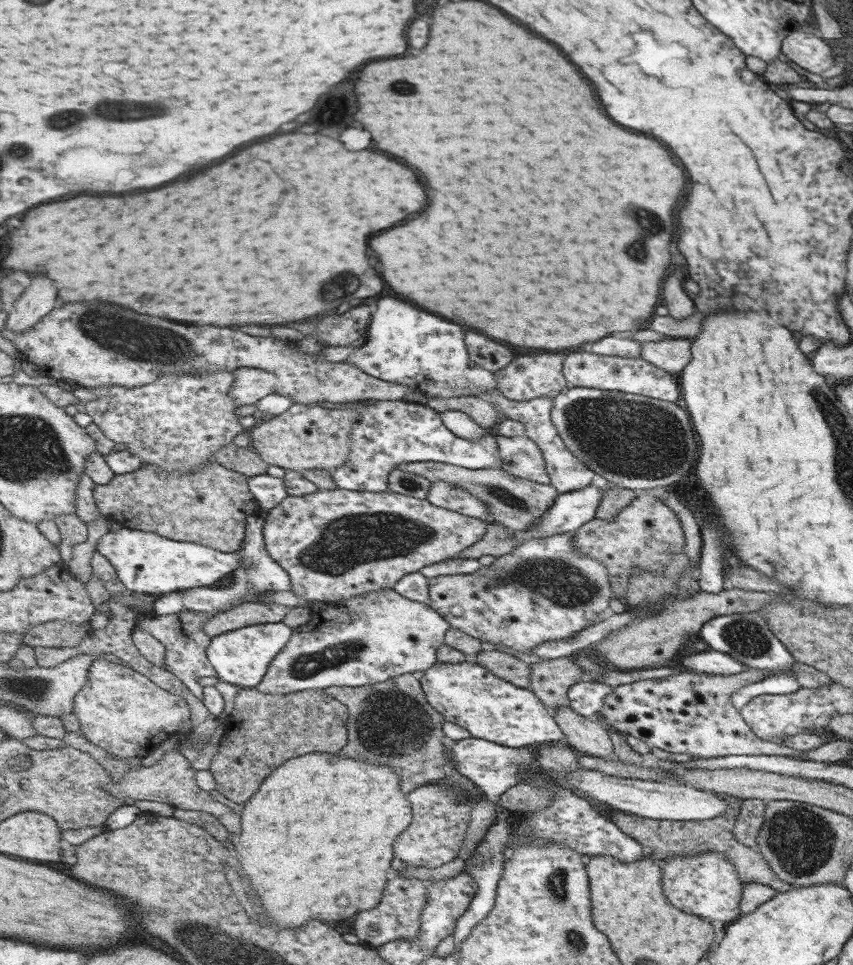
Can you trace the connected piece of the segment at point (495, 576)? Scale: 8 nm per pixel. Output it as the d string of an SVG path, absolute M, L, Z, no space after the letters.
M564 532L563 534L554 534L553 536L547 536L543 538L533 538L522 543L518 543L517 546L511 549L511 552L504 554L503 556L495 557L495 561L488 566L482 566L478 572L473 574L453 574L449 576L435 577L428 579L428 598L429 606L431 606L435 611L438 611L444 619L449 622L449 625L453 629L464 632L483 644L495 643L507 646L507 648L512 648L513 650L531 654L530 650L541 642L545 640L564 640L573 636L575 632L583 630L587 624L594 624L593 620L597 622L597 616L607 610L607 602L609 598L613 598L611 594L612 587L609 583L609 575L607 574L606 567L601 563L591 559L587 556L580 555L575 551L573 547L573 532Z

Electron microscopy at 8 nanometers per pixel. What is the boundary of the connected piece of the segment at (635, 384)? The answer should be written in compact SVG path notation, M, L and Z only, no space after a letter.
M573 352L573 354L567 356L567 364L564 364L564 374L567 382L571 382L571 386L575 387L617 390L670 403L677 402L680 398L677 375L665 372L641 357L607 356L605 358L605 356L595 356L595 354L589 354L589 352Z

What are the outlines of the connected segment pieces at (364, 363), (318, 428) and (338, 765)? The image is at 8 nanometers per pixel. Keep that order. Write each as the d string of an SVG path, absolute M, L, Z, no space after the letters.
M379 298L377 306L373 307L371 321L364 336L366 342L343 363L355 364L372 377L402 384L411 391L417 390L428 399L465 395L483 398L486 394L497 391L490 370L469 367L463 332L457 324L415 310L413 306L393 298Z
M297 404L283 414L255 424L248 430L250 447L270 465L285 470L307 472L314 468L333 470L347 462L352 451L352 432L356 412L351 409L322 408L319 405Z
M315 752L305 754L292 758L277 767L265 779L262 788L244 805L241 812L241 836L237 836L237 840L235 840L237 854L239 854L239 860L243 864L243 870L251 878L251 886L257 890L263 908L269 910L263 916L271 918L273 922L279 922L279 926L305 926L311 918L345 920L345 918L355 916L359 911L373 908L379 902L385 888L385 882L387 882L385 874L387 874L389 862L393 858L393 848L391 848L393 840L411 823L412 810L410 802L405 800L405 796L406 790L402 788L402 779L391 767L379 763L361 762L354 758L339 755L339 753Z

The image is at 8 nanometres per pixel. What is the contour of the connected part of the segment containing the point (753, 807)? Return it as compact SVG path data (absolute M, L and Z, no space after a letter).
M759 799L741 800L740 813L735 817L733 835L746 847L755 847L758 832L763 823L766 801Z

